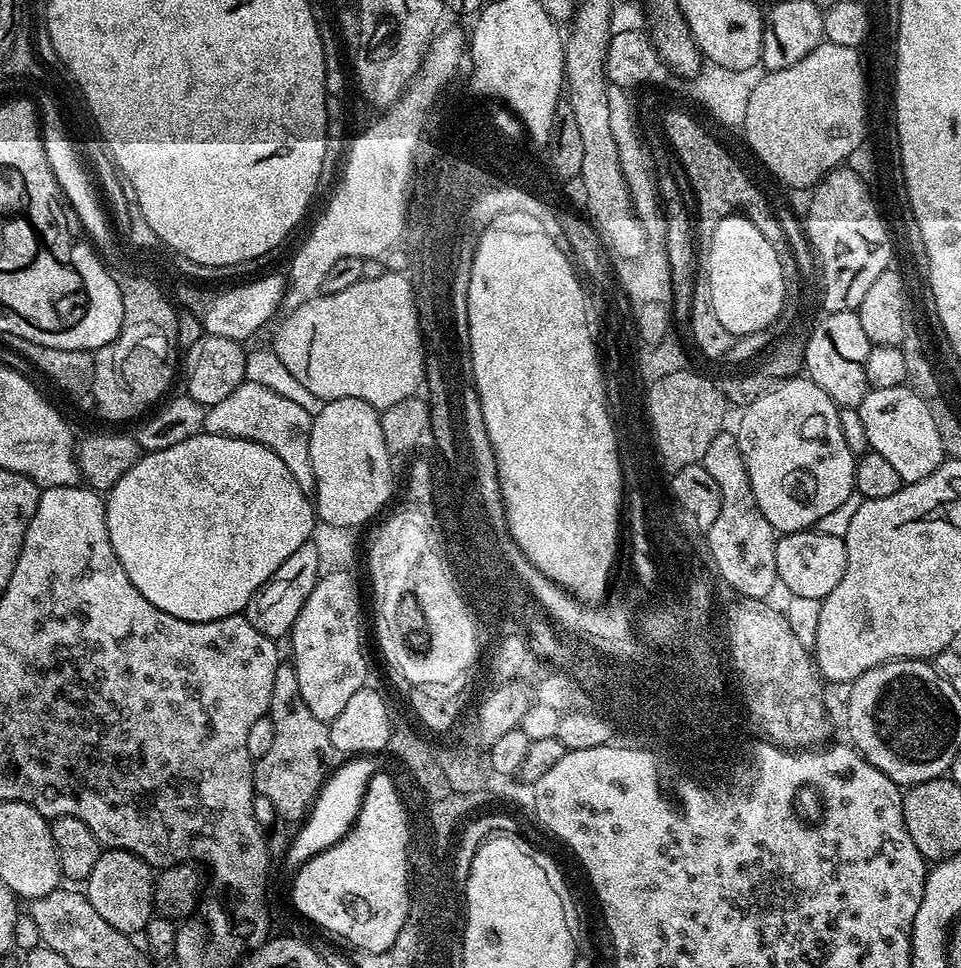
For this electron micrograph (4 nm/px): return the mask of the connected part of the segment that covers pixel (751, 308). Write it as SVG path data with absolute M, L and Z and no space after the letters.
M737 215L724 216L713 226L703 272L710 286L714 314L733 334L752 332L770 323L780 310L780 296L776 293L780 288L780 264L764 244L759 226L746 215Z

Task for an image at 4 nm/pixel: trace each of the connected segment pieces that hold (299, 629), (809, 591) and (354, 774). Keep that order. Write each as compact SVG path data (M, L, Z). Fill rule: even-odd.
M328 570L321 575L320 579L316 581L314 590L310 590L310 598L306 598L290 633L290 641L292 640L290 663L298 674L298 690L302 690L302 698L306 702L306 706L310 706L310 710L314 710L316 717L325 722L331 722L338 714L342 714L342 709L346 707L346 702L350 702L350 697L358 694L358 690L365 687L367 680L364 679L368 676L368 656L364 653L364 632L360 629L360 588L356 585L355 578L348 572L350 571Z
M805 530L803 532L785 532L776 542L776 578L781 585L785 584L796 596L804 600L819 602L842 582L842 574L846 574L846 546L843 536L836 536L821 530Z
M373 755L354 756L342 766L337 765L325 781L316 797L315 803L308 816L305 817L302 827L293 840L286 854L286 868L288 873L294 874L310 858L317 856L337 843L351 828L360 812L361 802L364 800L364 792L370 778L381 771L377 757Z

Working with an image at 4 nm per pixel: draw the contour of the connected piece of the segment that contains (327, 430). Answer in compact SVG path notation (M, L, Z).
M336 396L326 401L320 409L315 409L312 429L308 431L308 449L310 466L316 479L314 511L321 521L335 526L360 528L371 516L381 515L380 507L394 494L394 485L390 482L391 464L388 462L393 454L387 450L377 406L375 408L370 401L360 396Z

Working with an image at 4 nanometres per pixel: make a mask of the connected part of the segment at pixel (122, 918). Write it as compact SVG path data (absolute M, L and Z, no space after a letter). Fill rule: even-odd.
M121 848L101 851L94 870L90 870L86 881L86 895L90 906L98 910L114 930L125 934L139 933L146 921L154 915L154 872L141 856Z

